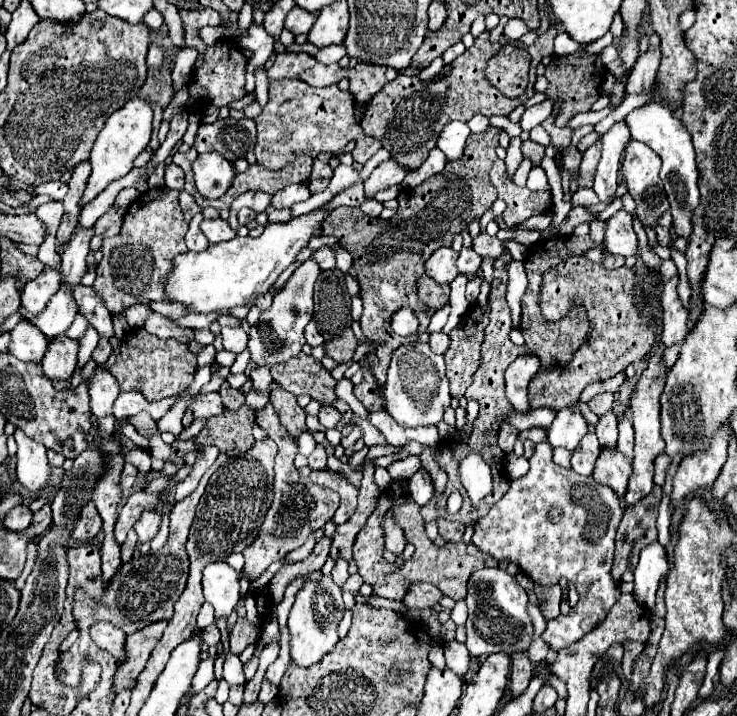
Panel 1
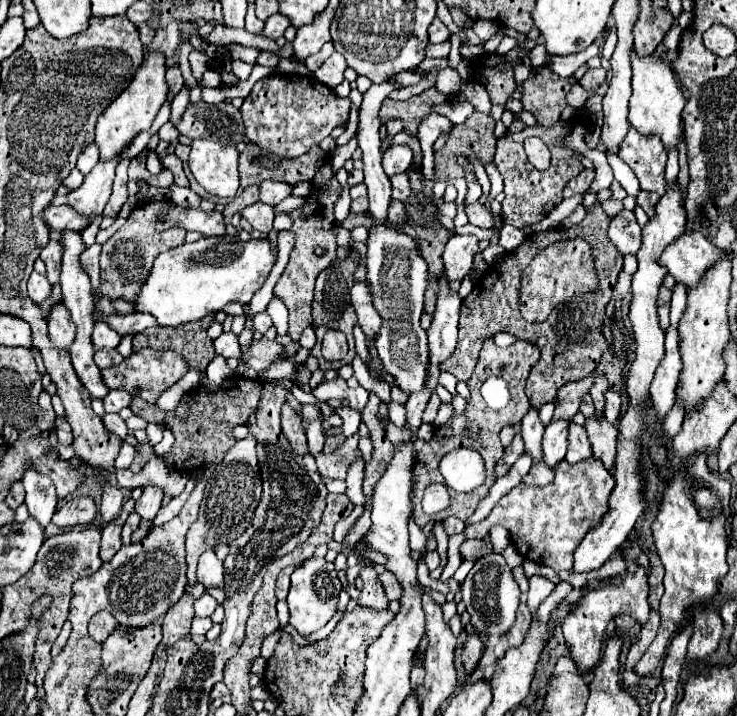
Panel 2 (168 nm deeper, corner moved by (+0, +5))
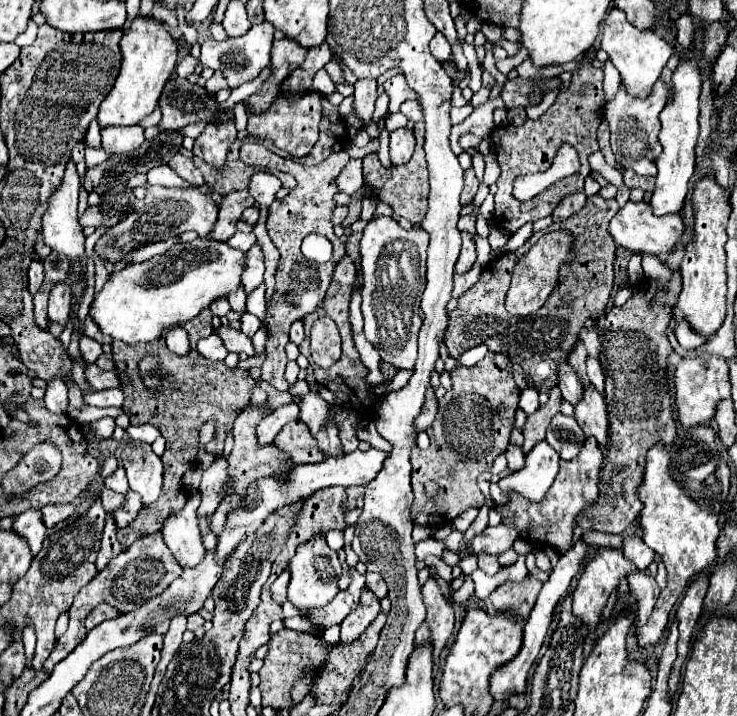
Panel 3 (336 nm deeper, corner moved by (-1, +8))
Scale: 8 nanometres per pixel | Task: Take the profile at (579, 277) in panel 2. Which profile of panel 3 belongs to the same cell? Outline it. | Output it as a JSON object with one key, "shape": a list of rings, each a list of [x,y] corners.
{"shape":[[[558,230],[558,232],[544,234],[516,262],[514,274],[512,274],[512,284],[510,284],[510,290],[506,294],[506,310],[510,314],[516,314],[516,316],[530,316],[538,308],[542,308],[544,302],[548,300],[550,292],[554,290],[556,282],[558,282],[558,268],[564,262],[564,258],[568,258],[568,254],[572,254],[572,234],[570,232]]]}

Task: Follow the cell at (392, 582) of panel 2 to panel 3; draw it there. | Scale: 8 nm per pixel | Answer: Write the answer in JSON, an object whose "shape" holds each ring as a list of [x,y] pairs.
{"shape":[[[366,572],[366,588],[372,590],[378,598],[386,596],[386,586],[384,586],[384,578],[380,578],[380,574],[372,574]]]}

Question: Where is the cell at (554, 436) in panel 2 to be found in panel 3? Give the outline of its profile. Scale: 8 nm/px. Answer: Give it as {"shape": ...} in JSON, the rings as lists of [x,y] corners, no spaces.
{"shape":[[[538,442],[528,454],[522,470],[502,478],[498,486],[504,492],[516,492],[528,502],[540,502],[556,478],[560,458],[550,450],[548,442]]]}

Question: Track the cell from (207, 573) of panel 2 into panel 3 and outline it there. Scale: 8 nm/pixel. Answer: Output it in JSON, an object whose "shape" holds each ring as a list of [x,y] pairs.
{"shape":[[[194,492],[182,510],[172,512],[164,518],[160,534],[164,544],[170,548],[180,566],[196,566],[204,556],[204,546],[200,540],[198,528],[198,510],[200,494]]]}

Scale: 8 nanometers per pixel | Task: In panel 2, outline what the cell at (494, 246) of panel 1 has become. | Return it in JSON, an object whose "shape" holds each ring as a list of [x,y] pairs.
{"shape":[[[481,203],[467,205],[465,213],[467,213],[467,217],[469,217],[469,223],[471,223],[471,225],[477,225],[477,227],[481,227],[481,229],[491,229],[491,227],[493,227],[491,215],[487,213],[487,209],[485,209]]]}

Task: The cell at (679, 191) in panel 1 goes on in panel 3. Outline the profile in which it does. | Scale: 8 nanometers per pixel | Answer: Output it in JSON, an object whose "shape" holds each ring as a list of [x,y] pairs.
{"shape":[[[610,8],[604,20],[602,30],[602,50],[608,54],[612,64],[618,68],[622,82],[632,96],[648,96],[654,82],[660,78],[662,68],[666,66],[668,58],[672,56],[674,48],[666,40],[662,40],[654,30],[638,30],[626,20],[626,14],[618,8]]]}

